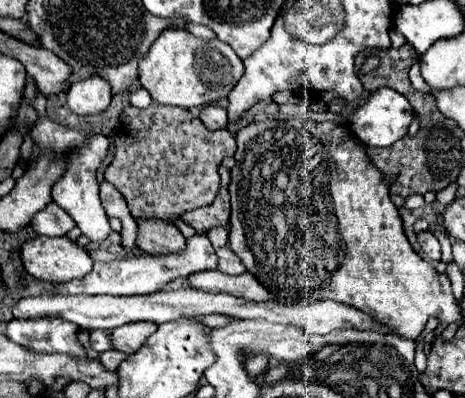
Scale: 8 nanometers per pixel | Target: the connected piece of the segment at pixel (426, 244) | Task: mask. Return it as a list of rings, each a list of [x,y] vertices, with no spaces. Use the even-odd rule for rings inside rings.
[[[421,232],[421,234],[417,234],[417,240],[419,240],[421,250],[427,254],[429,260],[433,260],[433,262],[439,262],[439,260],[441,260],[439,240],[437,240],[431,232]]]

